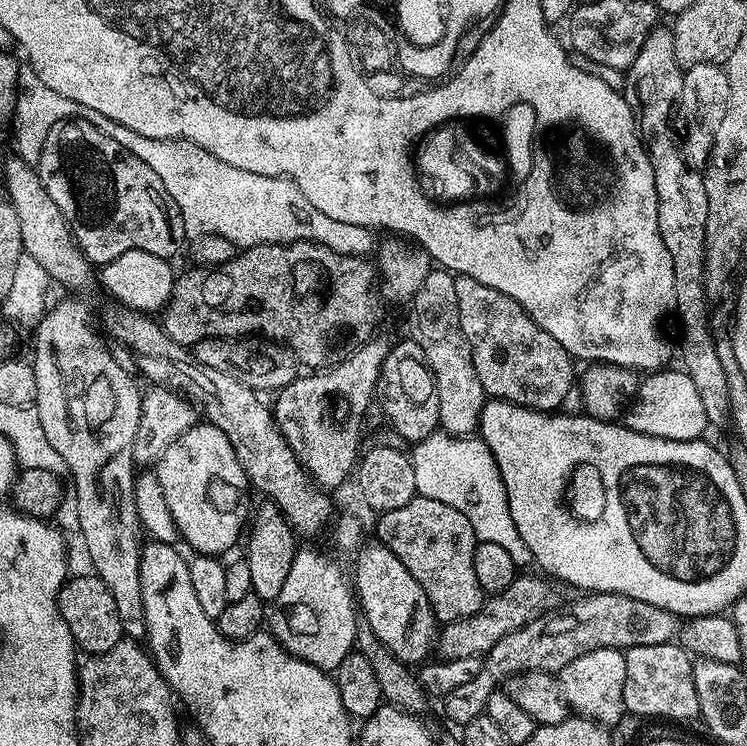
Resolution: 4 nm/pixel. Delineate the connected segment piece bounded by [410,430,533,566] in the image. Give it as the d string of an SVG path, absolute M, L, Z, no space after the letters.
M437 430L425 440L415 441L411 448L414 486L419 495L434 498L434 502L446 502L446 506L454 506L458 514L466 514L466 522L470 522L477 541L495 542L504 547L516 565L533 563L526 542L522 542L514 520L510 518L500 471L483 440L449 436L447 432Z

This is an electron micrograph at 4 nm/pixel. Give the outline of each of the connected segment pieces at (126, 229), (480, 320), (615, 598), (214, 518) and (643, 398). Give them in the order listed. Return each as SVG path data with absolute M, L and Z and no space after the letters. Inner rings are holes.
M64 120L50 134L46 134L46 142L42 146L38 165L40 181L50 194L54 206L66 218L72 237L93 266L109 264L118 254L126 254L126 250L146 250L150 254L158 254L158 258L171 261L172 256L180 252L186 243L184 223L175 202L166 194L166 186L162 186L162 178L142 162L142 158L134 158L114 138L106 138L102 130L98 130L89 120Z
M456 276L456 289L462 334L479 353L473 355L472 361L485 393L491 399L533 408L535 412L559 409L566 392L574 386L573 357L542 326L535 324L514 298L482 286L482 282L469 276Z
M594 592L581 597L573 604L565 603L534 618L526 626L494 642L494 646L483 657L484 668L478 670L470 682L454 686L454 690L443 697L445 714L458 726L465 726L472 719L485 715L484 707L490 694L497 691L509 676L516 676L519 672L558 674L567 664L574 662L574 658L582 658L582 654L590 654L590 650L658 646L671 644L679 637L682 620L670 610L662 610L658 606L650 606L650 602L638 602L638 598L613 592Z
M193 423L192 428L162 454L154 471L183 543L188 543L193 553L219 557L220 552L235 546L240 531L243 528L245 531L250 520L250 485L248 475L238 462L238 454L234 454L234 446L230 446L230 438L226 438L218 426Z
M664 368L649 373L639 383L635 398L627 409L629 412L628 416L626 412L624 418L625 425L636 433L664 437L672 441L699 439L709 425L706 410L703 409L702 398L699 397L694 382L683 370L674 372L670 369Z

